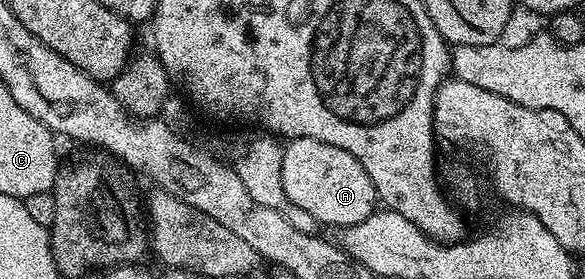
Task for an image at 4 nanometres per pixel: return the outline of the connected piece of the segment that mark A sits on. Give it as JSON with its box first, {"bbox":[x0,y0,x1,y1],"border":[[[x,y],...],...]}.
{"bbox":[283,138,378,230],"border":[[[315,138],[290,139],[283,148],[283,190],[287,198],[299,210],[307,210],[311,218],[318,224],[330,224],[334,230],[350,228],[363,222],[378,207],[377,191],[363,166],[347,150],[339,150],[339,146],[331,146],[327,142],[319,142]]]}

